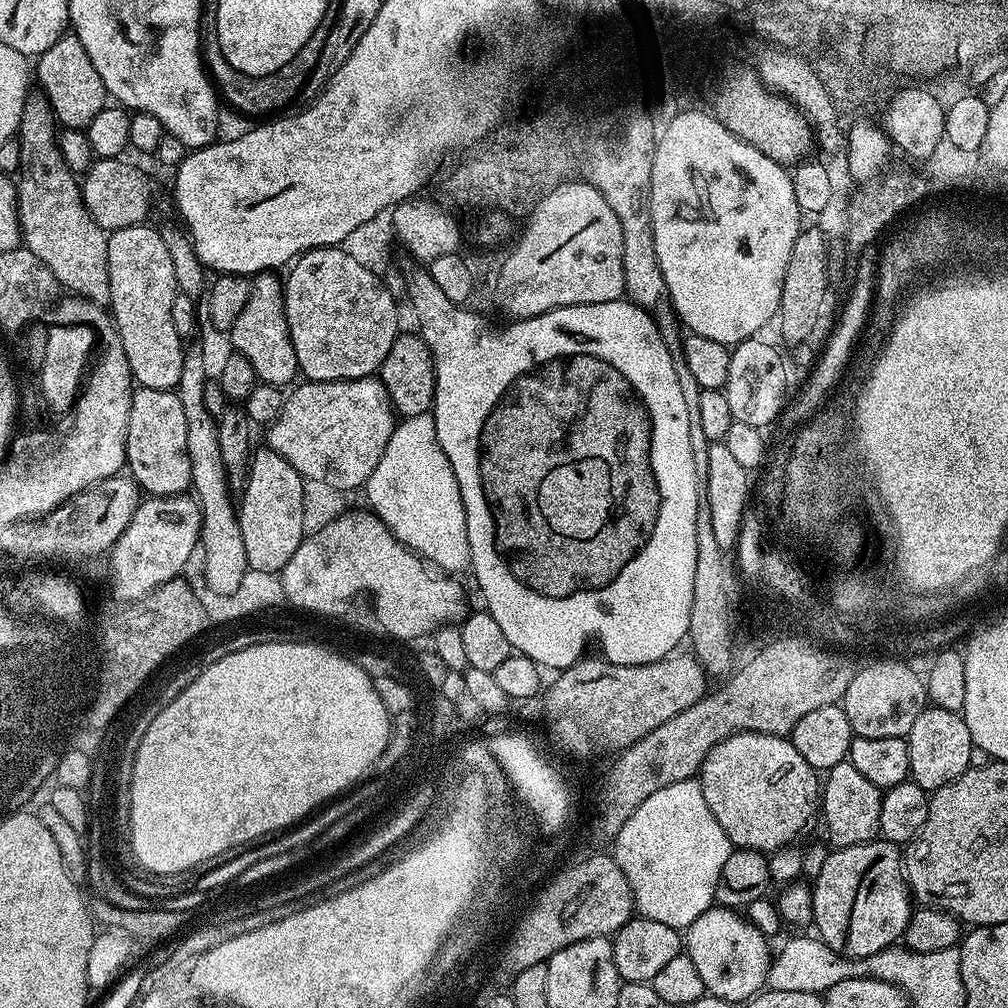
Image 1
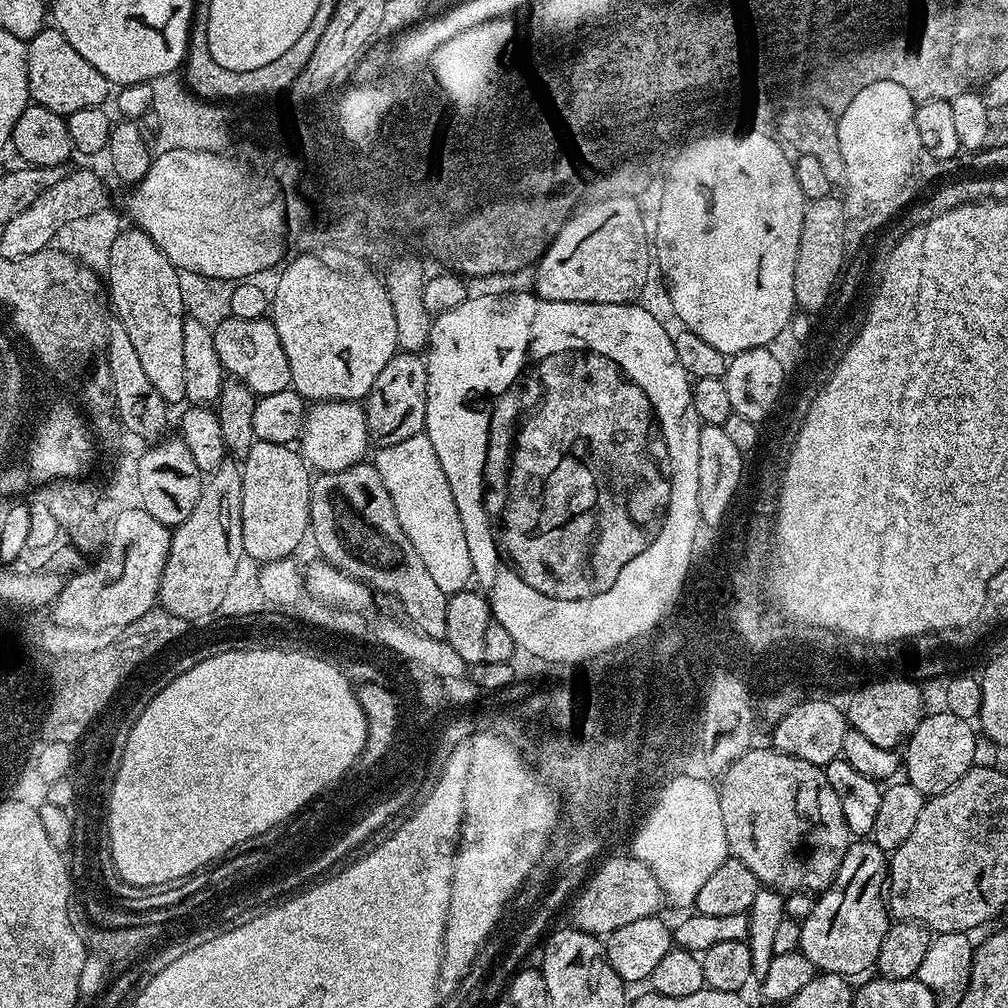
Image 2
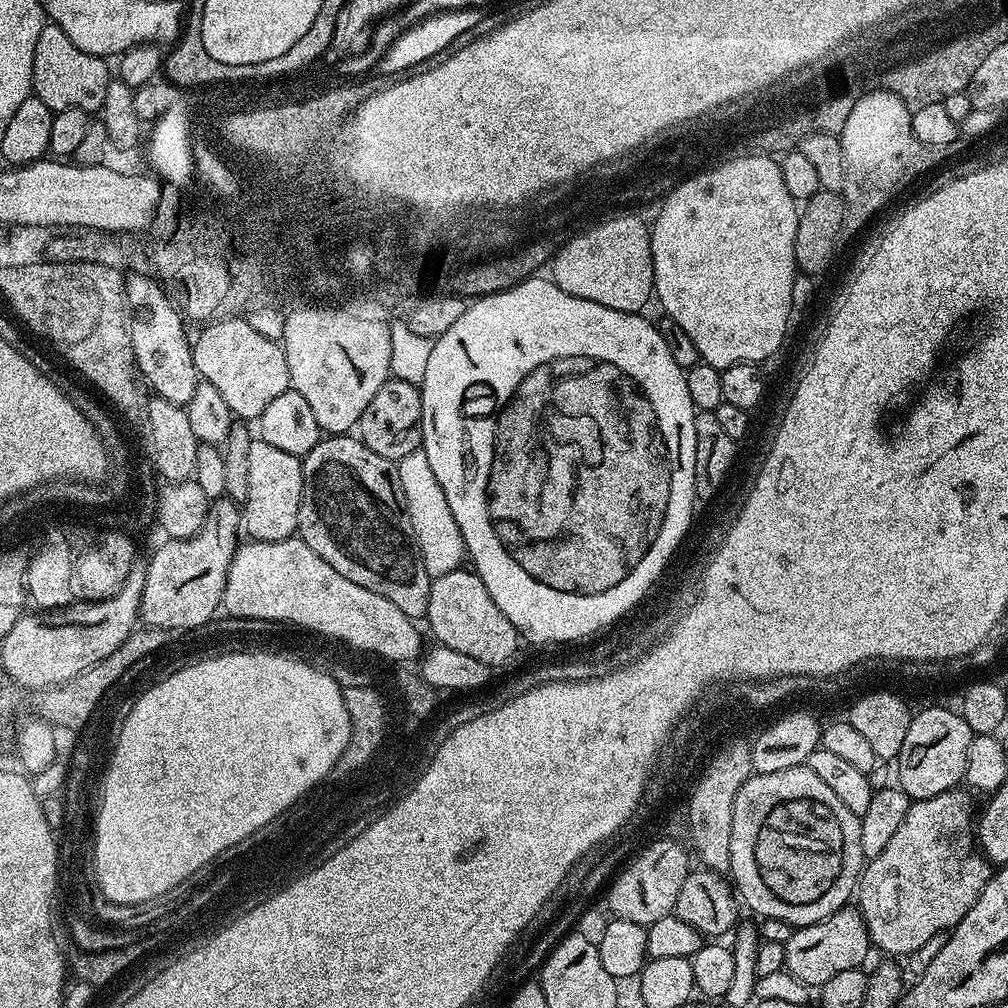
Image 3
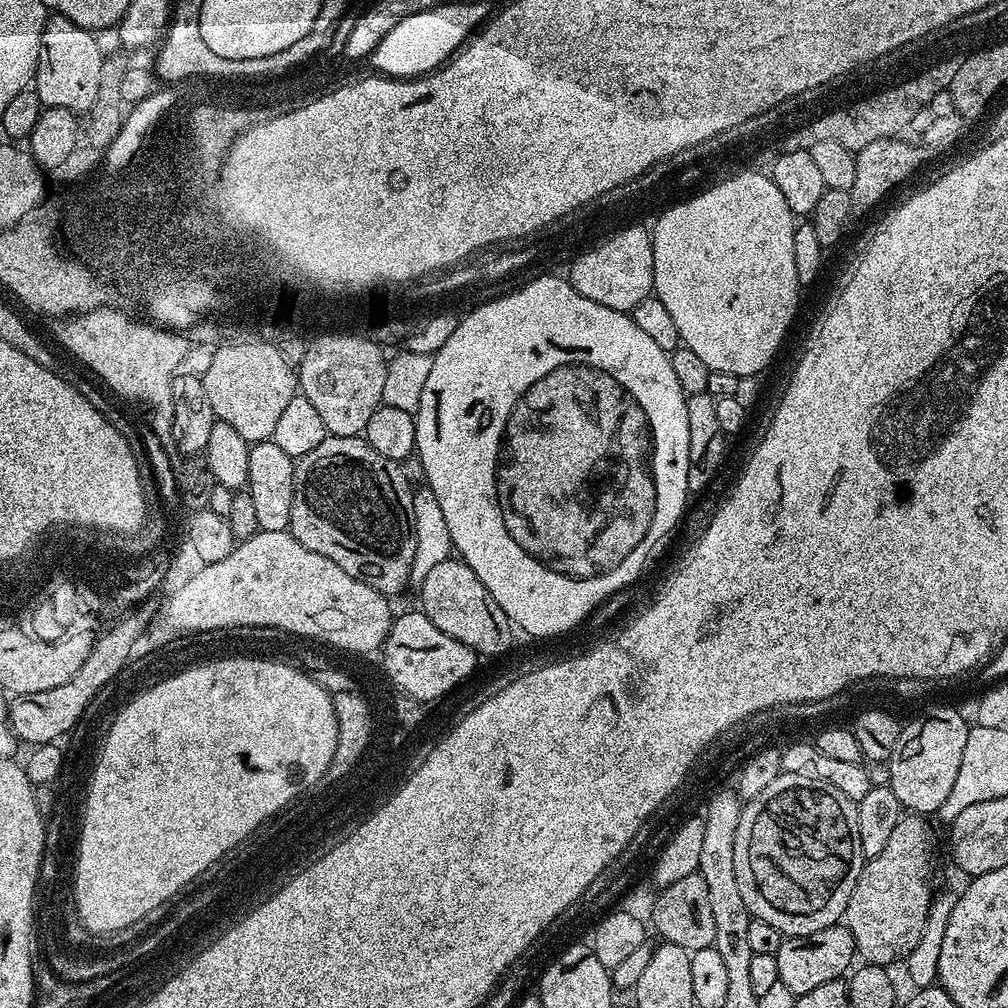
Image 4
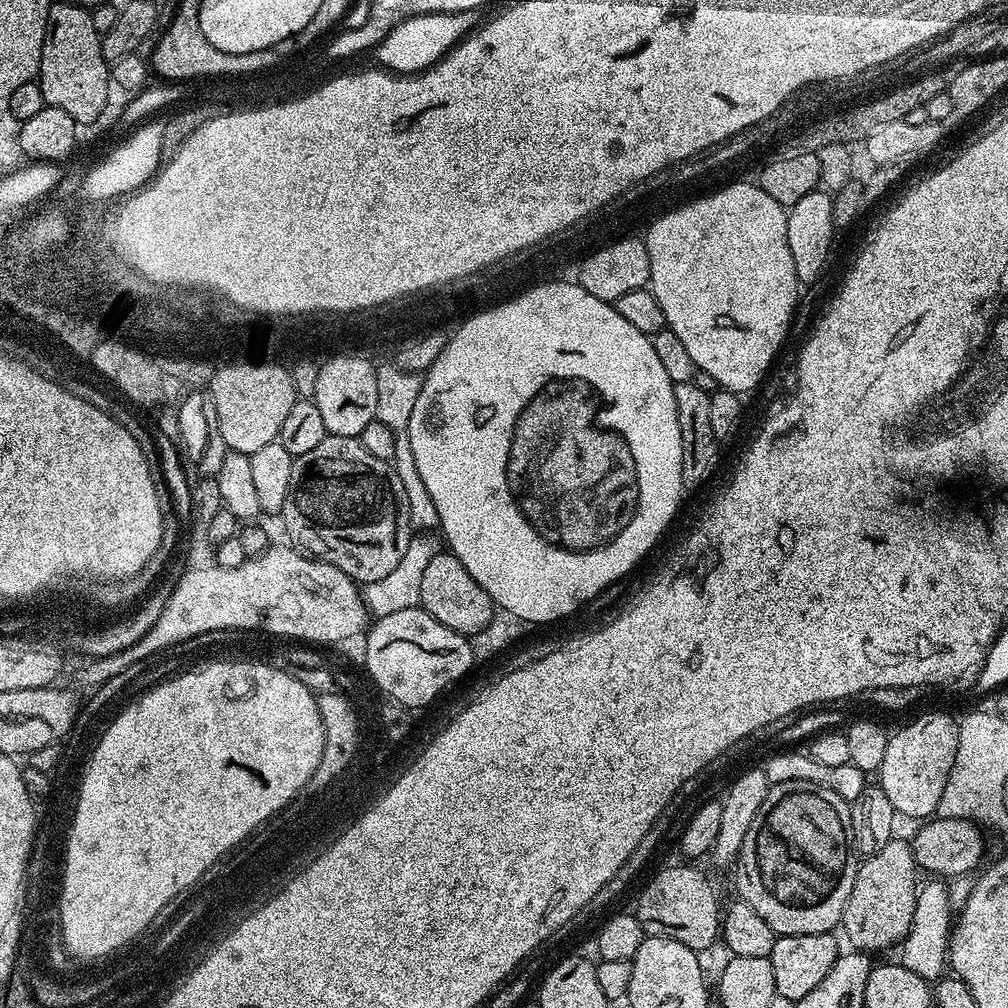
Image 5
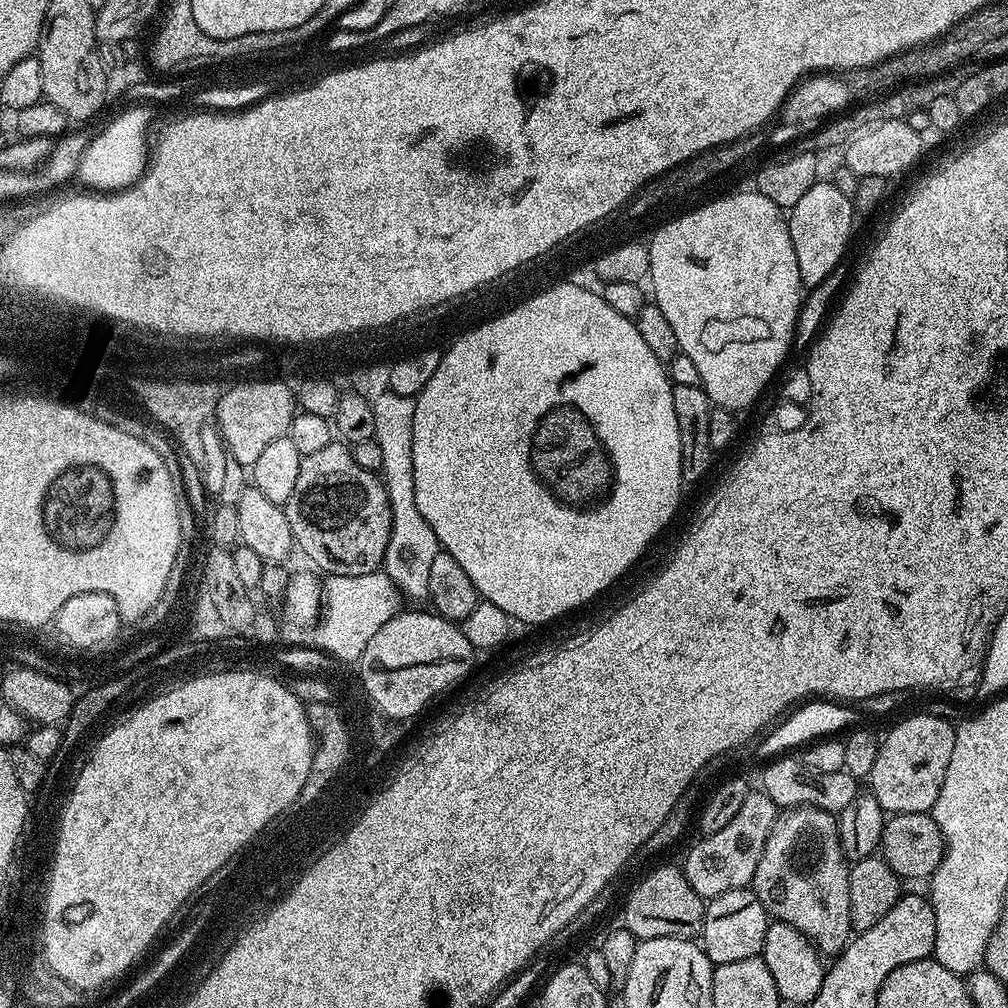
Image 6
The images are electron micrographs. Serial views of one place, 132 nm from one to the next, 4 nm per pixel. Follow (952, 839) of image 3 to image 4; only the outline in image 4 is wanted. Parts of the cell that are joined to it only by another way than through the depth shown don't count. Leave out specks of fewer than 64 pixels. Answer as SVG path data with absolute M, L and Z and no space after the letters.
M920 814L901 815L898 826L894 826L886 841L886 850L871 857L858 874L858 882L854 882L854 890L850 894L850 902L846 902L842 923L850 930L856 955L863 963L892 966L895 960L903 961L910 950L918 946L922 930L926 930L926 918L934 899L934 891L928 885L928 875L932 872L932 856L928 853L932 848L932 832L924 820L927 819Z

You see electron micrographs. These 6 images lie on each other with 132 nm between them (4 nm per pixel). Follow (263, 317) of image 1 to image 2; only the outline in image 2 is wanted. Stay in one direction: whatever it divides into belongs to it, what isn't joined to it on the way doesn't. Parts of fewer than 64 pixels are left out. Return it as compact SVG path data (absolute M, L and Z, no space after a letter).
M229 318L214 328L214 350L218 350L218 358L222 362L225 373L229 377L241 380L257 397L277 394L286 391L292 383L290 362L286 362L286 350L282 350L282 338L278 338L278 330L272 325L271 319L262 320L237 320Z

